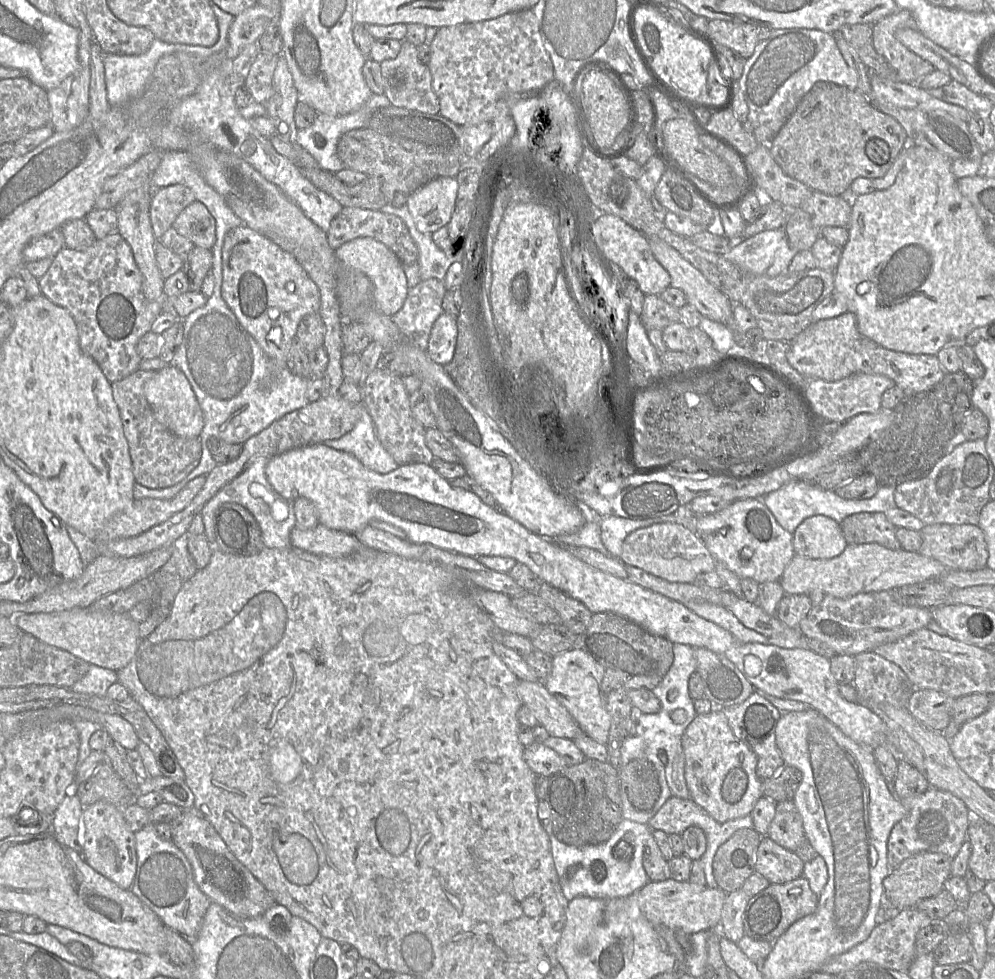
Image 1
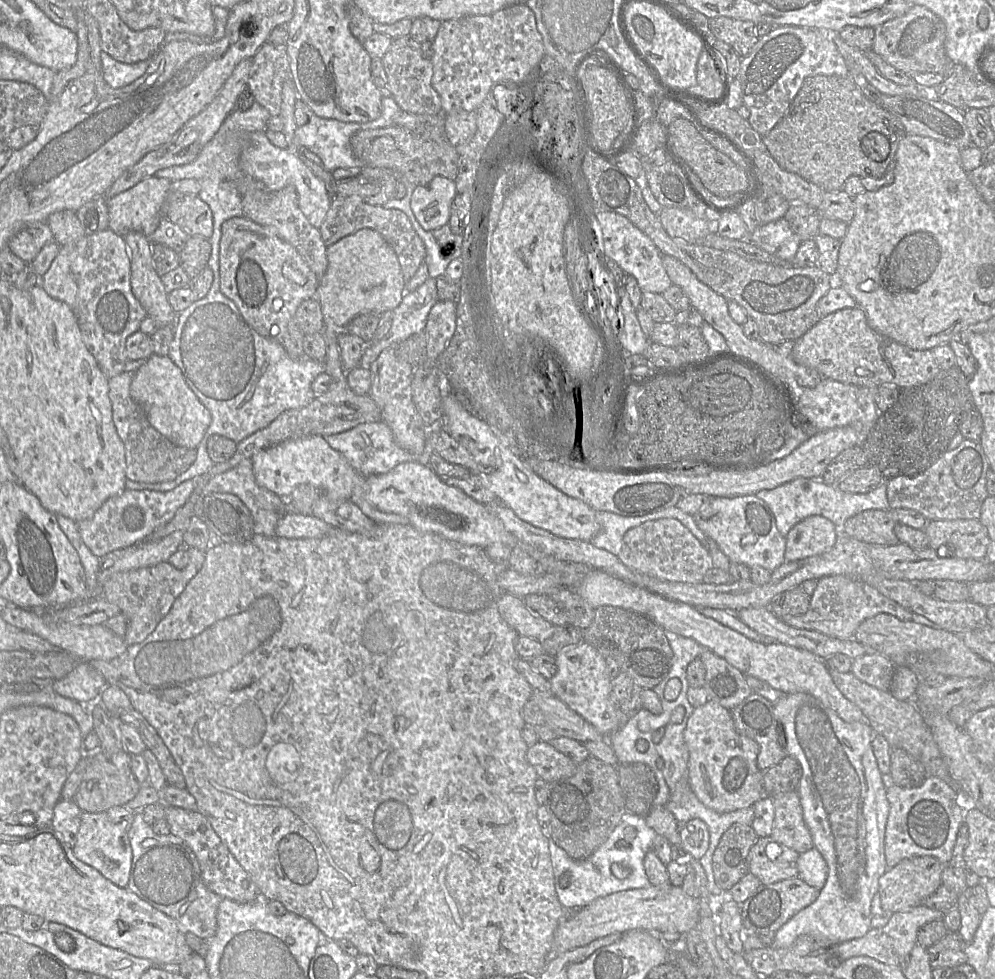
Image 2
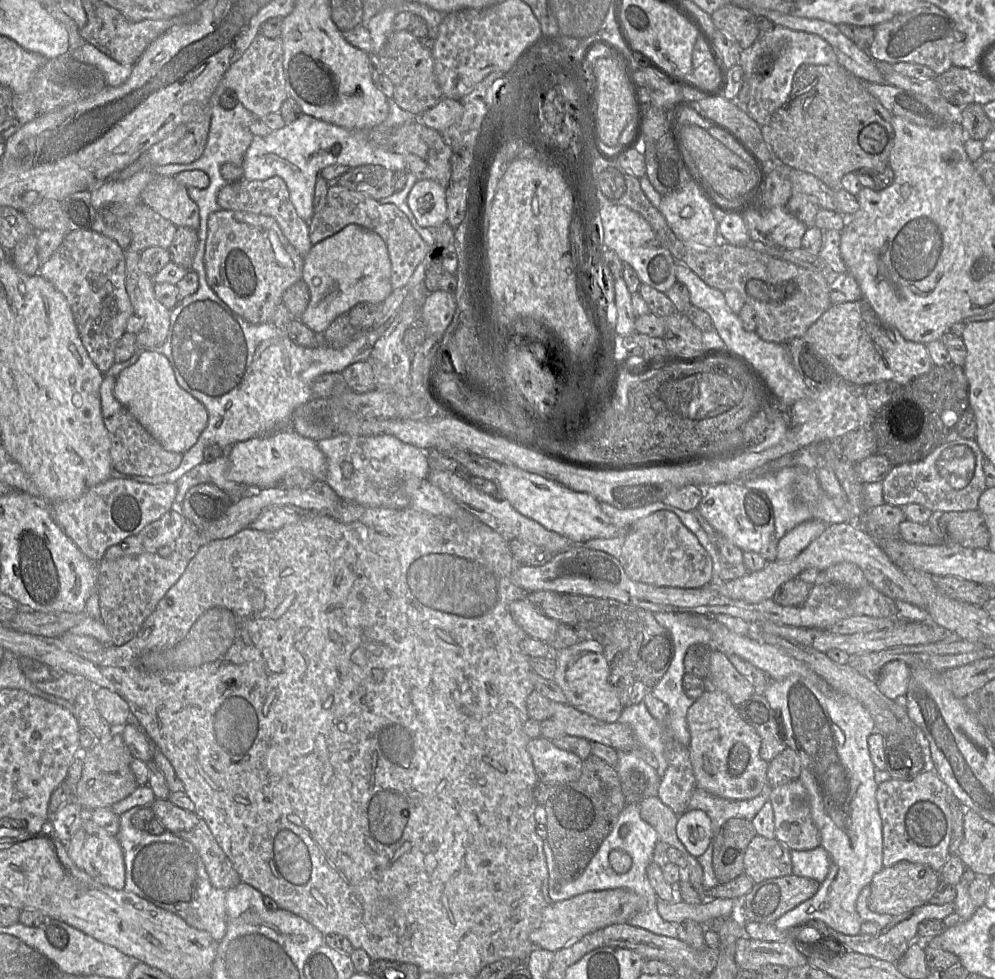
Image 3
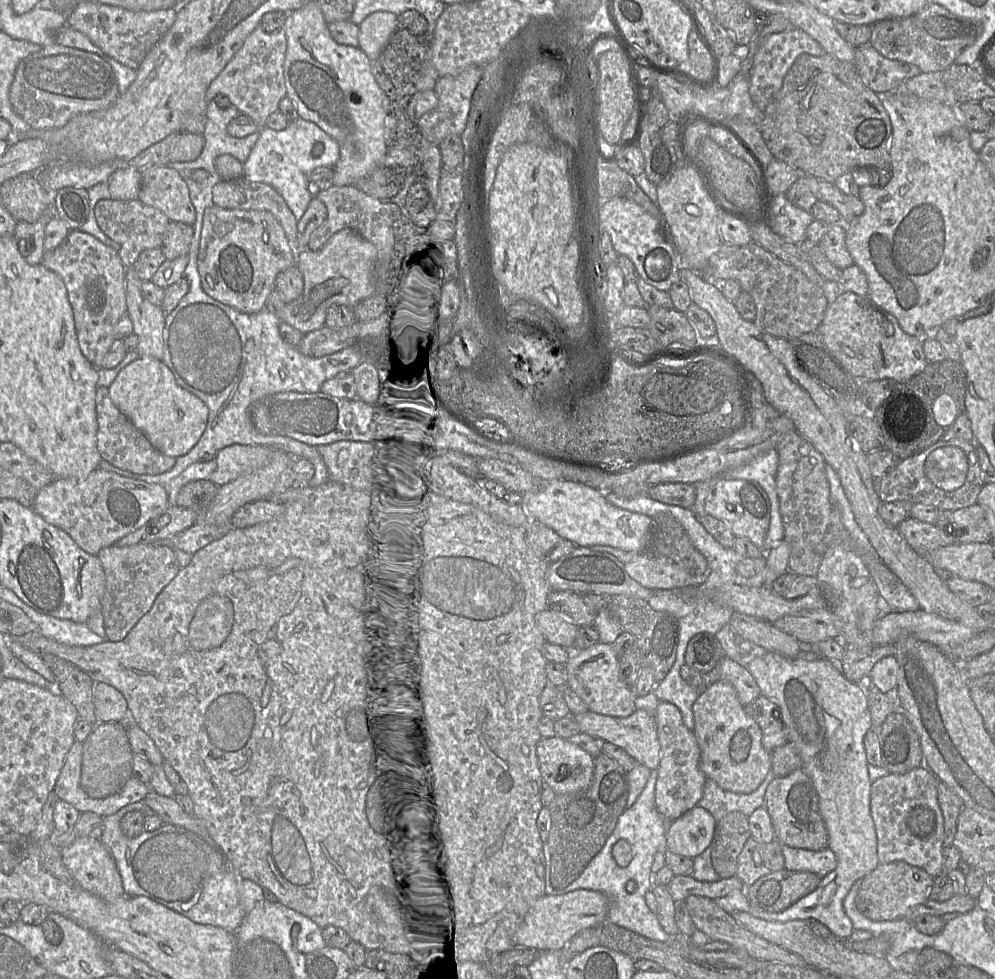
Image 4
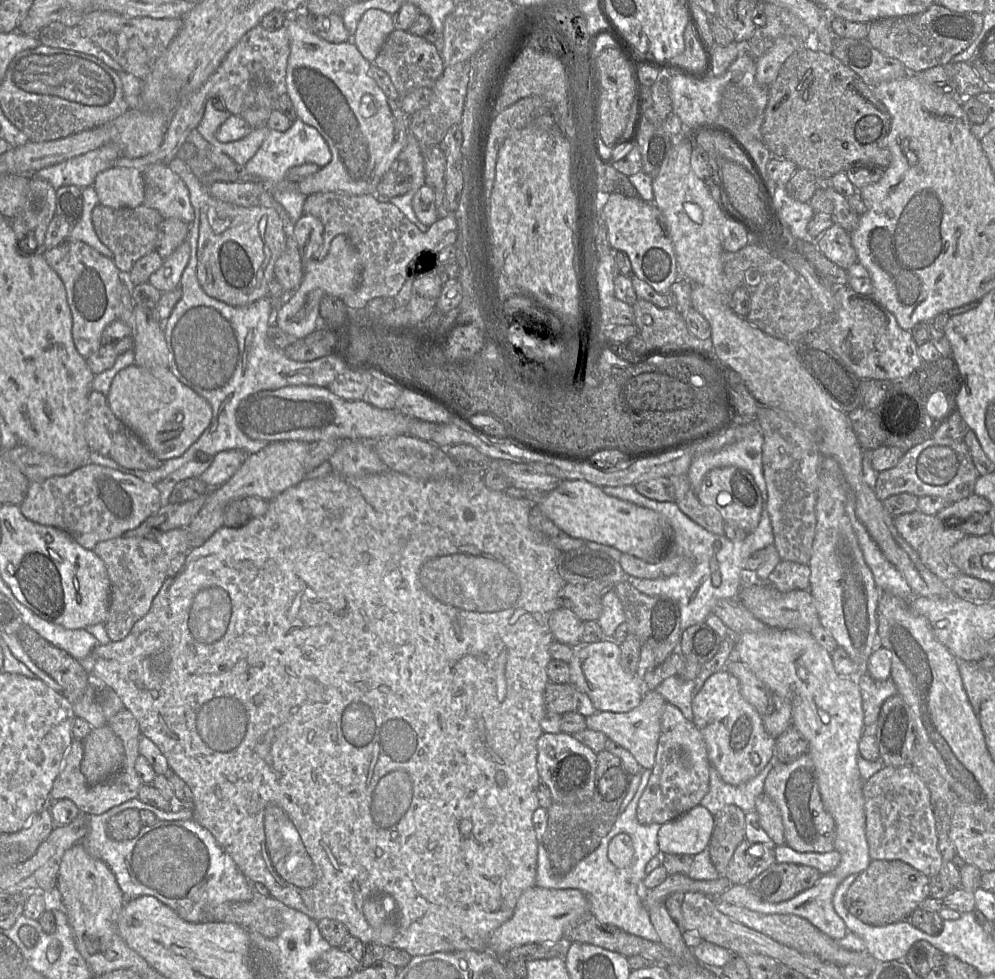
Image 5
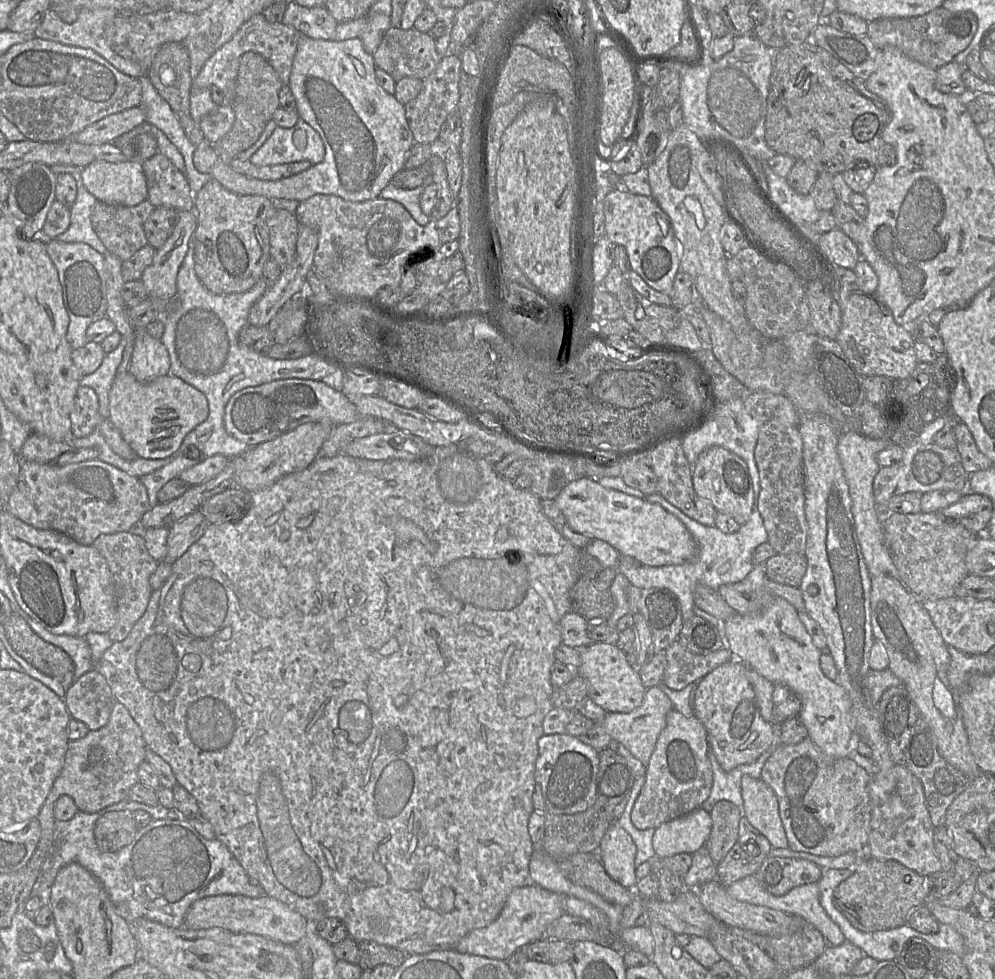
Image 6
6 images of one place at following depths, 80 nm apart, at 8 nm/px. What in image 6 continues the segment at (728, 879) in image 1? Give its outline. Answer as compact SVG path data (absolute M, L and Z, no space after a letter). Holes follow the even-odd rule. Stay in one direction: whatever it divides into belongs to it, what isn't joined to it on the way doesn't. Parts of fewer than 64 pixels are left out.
M718 801L710 812L712 826L706 848L712 861L718 864L735 845L738 839L742 809L732 802Z

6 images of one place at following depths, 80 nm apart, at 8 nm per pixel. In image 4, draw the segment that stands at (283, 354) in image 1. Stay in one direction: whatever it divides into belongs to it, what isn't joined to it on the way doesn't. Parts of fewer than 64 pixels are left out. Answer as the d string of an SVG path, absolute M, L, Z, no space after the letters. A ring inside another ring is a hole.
M214 204L205 209L198 252L198 270L203 290L214 299L246 313L266 308L270 293L276 288L277 275L297 264L298 254L290 245L278 219L266 210L222 208Z

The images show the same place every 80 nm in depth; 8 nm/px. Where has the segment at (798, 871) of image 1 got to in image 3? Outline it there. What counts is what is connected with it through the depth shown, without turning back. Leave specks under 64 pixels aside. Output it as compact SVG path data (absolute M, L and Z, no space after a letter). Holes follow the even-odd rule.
M759 835L748 844L744 858L744 874L746 874L754 884L776 877L783 877L792 874L792 863L790 850L787 846L776 839L767 839ZM779 846L782 855L773 857L771 849Z

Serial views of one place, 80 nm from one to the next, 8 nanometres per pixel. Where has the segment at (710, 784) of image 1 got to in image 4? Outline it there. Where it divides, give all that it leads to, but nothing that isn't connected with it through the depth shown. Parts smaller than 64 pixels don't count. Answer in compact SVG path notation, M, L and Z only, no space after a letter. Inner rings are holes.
M722 679L714 682L700 693L692 711L700 768L706 778L735 793L749 794L756 790L771 769L771 753L763 748L761 730L745 713L734 687Z

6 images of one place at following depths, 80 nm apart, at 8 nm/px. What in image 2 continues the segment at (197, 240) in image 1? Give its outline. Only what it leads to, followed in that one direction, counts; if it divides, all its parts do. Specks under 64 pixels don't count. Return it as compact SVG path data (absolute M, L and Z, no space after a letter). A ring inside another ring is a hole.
M169 191L160 215L177 224L188 235L202 236L210 241L213 215L209 206L197 195Z

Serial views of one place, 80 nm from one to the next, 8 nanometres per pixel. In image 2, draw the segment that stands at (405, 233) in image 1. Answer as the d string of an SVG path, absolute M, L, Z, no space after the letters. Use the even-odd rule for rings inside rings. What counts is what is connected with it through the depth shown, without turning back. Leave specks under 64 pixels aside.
M332 196L331 206L319 227L321 237L326 246L328 247L362 228L376 230L393 247L406 283L414 276L420 264L425 261L426 248L424 242L416 233L410 219L403 211L371 205L357 196Z

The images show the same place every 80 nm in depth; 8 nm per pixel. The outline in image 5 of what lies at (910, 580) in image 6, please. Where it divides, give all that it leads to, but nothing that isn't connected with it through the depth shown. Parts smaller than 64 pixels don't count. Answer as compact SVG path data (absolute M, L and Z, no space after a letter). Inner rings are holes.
M920 511L895 516L893 523L901 537L918 553L923 564L940 580L950 583L961 574L951 559L950 550L956 543L969 535L957 528L946 526L936 515L928 515Z

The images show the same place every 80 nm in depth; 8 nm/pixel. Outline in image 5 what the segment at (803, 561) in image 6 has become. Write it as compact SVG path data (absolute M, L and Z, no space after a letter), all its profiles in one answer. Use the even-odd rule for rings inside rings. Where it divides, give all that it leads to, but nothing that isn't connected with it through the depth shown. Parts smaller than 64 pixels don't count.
M781 560L770 573L768 582L781 593L809 590L810 569L805 564Z

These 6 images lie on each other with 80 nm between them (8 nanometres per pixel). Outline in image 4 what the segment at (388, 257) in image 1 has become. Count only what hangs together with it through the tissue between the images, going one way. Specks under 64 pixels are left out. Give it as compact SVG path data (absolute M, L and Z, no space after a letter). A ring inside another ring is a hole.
M352 228L336 232L317 251L302 249L298 254L297 265L303 274L304 290L299 298L286 303L280 320L306 334L325 326L327 311L332 305L353 308L360 301L371 297L375 294L376 259L375 245Z

